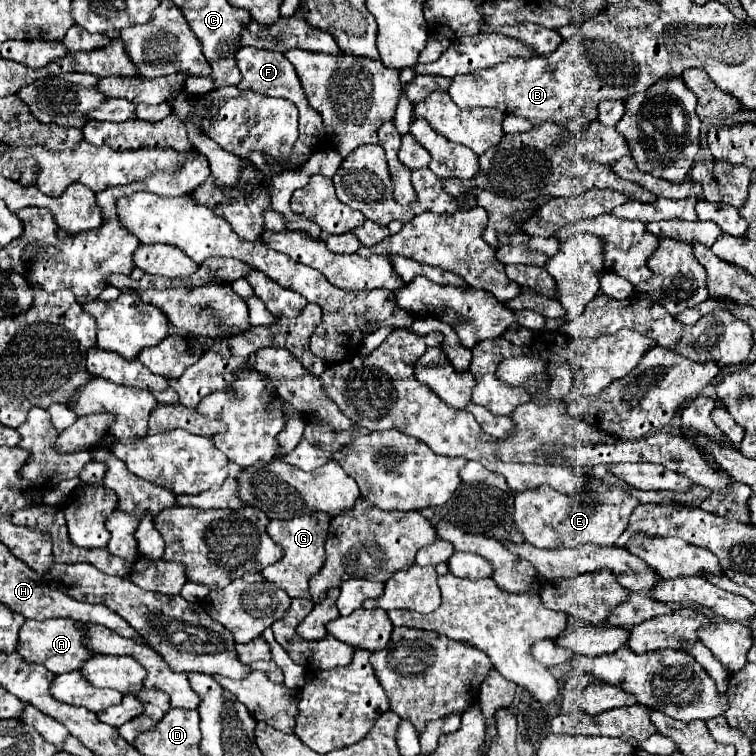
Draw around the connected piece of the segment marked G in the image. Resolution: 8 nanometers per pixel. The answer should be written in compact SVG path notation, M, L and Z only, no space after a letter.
M316 512L314 516L300 516L292 520L270 520L266 532L284 550L284 556L262 570L264 580L272 582L276 588L282 588L290 598L310 598L308 580L324 564L324 540L328 534L328 522L330 518L324 512Z

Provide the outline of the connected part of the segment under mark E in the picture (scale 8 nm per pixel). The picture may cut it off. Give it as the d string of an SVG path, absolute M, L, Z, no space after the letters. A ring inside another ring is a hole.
M606 466L582 468L580 472L592 474L598 480L588 484L584 496L566 496L550 486L540 486L536 490L528 490L516 496L514 504L514 522L516 528L522 532L524 542L536 548L560 548L560 546L578 546L580 542L594 542L598 546L612 546L620 534L628 528L628 520L632 510L640 504L632 496L622 492L622 484L614 478ZM602 480L602 482L600 482Z

